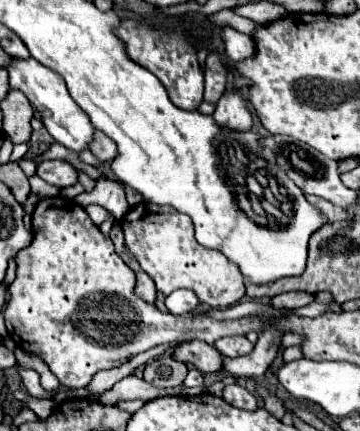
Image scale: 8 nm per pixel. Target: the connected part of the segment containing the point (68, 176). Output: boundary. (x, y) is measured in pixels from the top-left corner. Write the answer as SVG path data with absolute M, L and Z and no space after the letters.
M59 159L39 163L37 165L37 175L43 181L47 181L47 183L59 187L59 189L71 187L71 185L77 183L77 171L75 171L75 167L69 165L67 161L59 161Z

